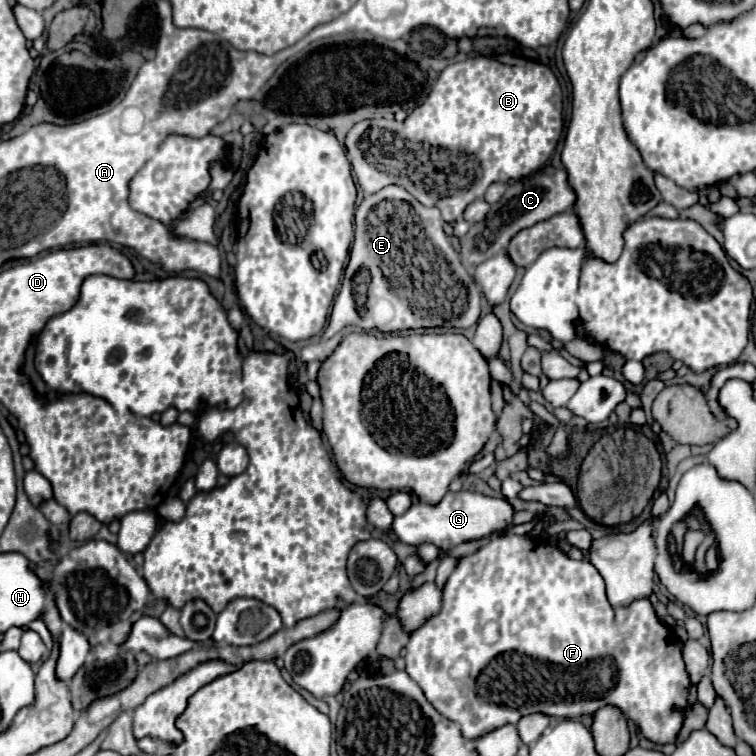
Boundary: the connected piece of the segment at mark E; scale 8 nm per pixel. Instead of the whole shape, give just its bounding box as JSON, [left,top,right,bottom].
[324,186,482,340]

